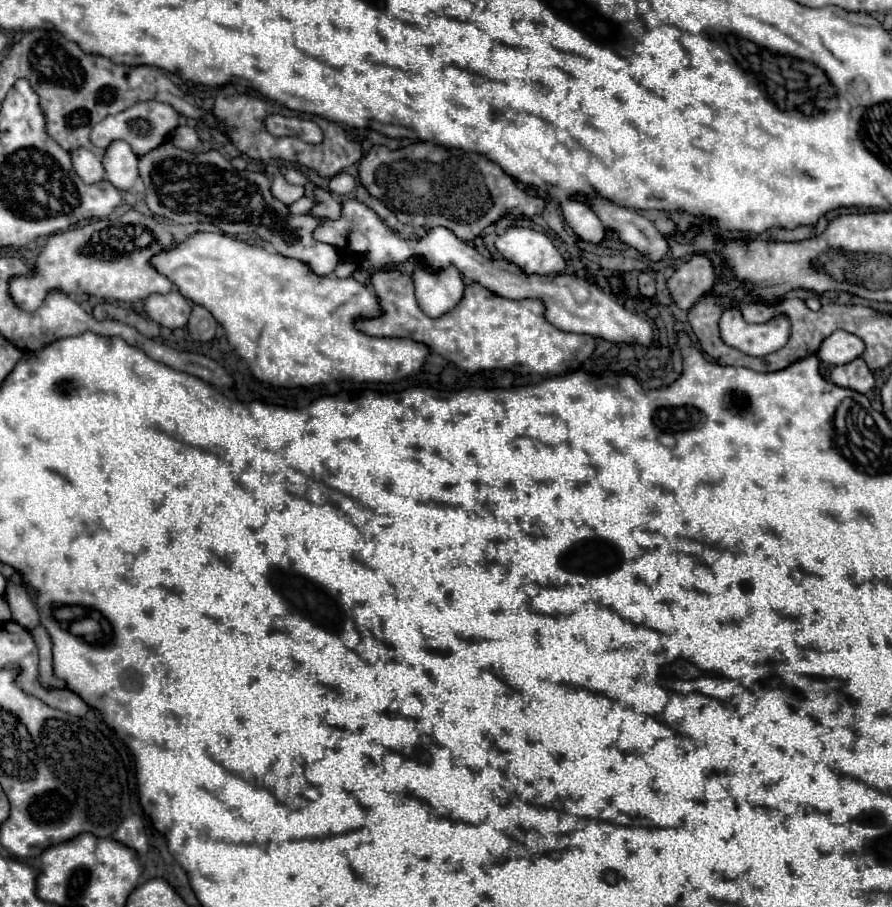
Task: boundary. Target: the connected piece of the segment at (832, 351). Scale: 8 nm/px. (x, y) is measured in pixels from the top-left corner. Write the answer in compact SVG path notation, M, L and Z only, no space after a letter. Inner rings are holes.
M835 330L819 346L819 360L827 364L847 364L863 354L863 340L845 330Z

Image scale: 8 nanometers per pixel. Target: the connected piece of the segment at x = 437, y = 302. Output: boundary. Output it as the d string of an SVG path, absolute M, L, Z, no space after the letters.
M417 262L413 272L415 296L425 314L437 318L449 312L463 296L463 280L455 266L447 266L443 270L427 270L421 262Z

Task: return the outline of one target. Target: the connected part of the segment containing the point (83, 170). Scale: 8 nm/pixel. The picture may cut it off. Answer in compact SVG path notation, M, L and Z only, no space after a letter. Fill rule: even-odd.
M77 148L71 152L73 168L85 182L101 182L105 180L105 170L101 164L101 158L95 156L91 150Z

